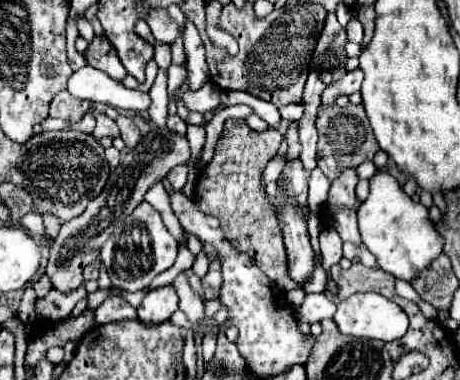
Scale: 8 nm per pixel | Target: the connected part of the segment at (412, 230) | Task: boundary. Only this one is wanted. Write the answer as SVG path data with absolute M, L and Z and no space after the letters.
M377 171L371 177L371 193L359 207L357 219L363 245L375 255L377 265L395 279L411 283L443 253L443 235L429 219L429 209L413 201L389 173Z

